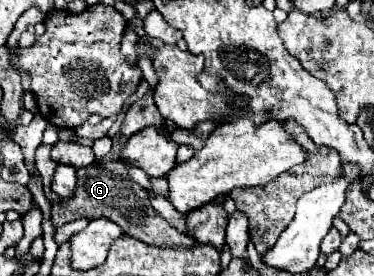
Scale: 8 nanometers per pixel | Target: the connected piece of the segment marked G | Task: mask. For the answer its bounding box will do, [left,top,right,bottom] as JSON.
[53,162,195,246]

